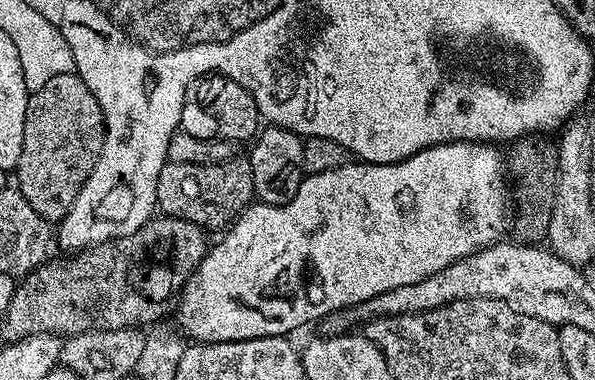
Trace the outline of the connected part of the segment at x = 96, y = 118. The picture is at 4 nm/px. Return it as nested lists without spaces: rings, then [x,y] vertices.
[[[76,73],[52,77],[52,81],[47,81],[45,85],[40,85],[40,89],[32,92],[24,121],[24,149],[20,149],[20,161],[16,168],[16,189],[47,223],[57,224],[66,216],[66,210],[72,201],[76,201],[76,193],[80,193],[84,181],[88,181],[96,165],[105,136],[106,122],[100,101],[96,101],[92,89],[88,89],[88,85],[84,85]]]

